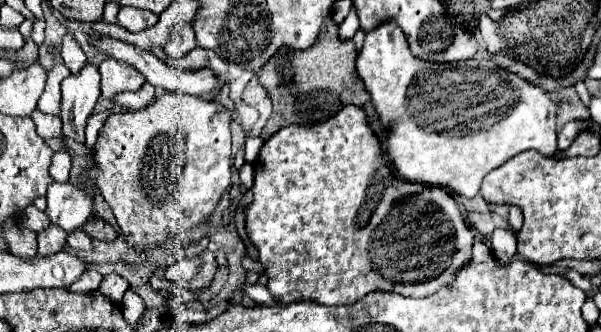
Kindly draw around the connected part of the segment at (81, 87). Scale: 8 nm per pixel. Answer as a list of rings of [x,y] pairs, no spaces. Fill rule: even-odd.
[[[87,64],[79,74],[71,74],[61,82],[61,120],[63,134],[75,142],[85,142],[87,118],[99,100],[99,72],[97,66]]]

